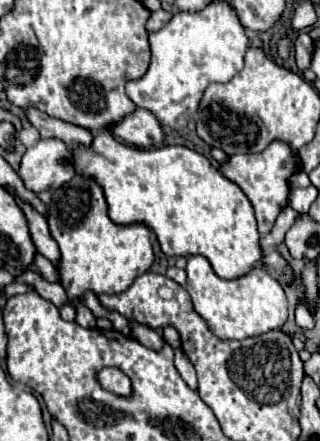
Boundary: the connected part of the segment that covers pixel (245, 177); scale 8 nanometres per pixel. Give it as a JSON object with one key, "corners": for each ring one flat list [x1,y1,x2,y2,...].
{"corners":[[270,141,270,145,260,151,260,153,250,153,250,155,230,155,226,163,220,163,220,171,224,177,234,181,244,195,250,199,252,207,256,209,256,219,258,219,258,231,268,233,280,215,280,211,288,205,288,195,290,195,290,177,300,169,300,155,290,147,290,143,284,141]]}

